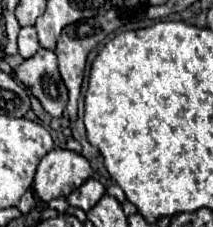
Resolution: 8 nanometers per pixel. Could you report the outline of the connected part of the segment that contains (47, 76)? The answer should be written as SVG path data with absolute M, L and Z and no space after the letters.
M40 49L34 57L26 59L16 69L16 77L32 91L34 97L38 97L48 115L52 117L64 115L68 91L58 73L58 61L54 51Z

